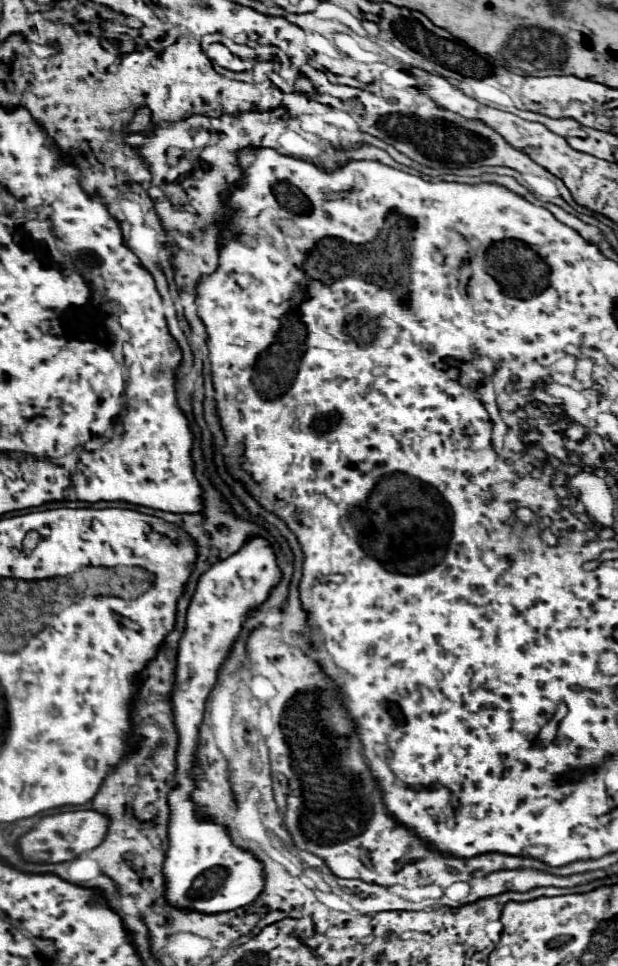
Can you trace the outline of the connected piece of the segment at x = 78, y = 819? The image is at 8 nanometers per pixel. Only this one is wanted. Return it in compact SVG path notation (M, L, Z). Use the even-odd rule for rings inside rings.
M80 809L80 811L66 811L44 817L36 829L20 837L18 845L24 859L28 861L62 863L76 859L84 851L94 849L94 845L98 845L102 837L106 837L106 817L102 817L102 813L94 813L94 809Z

